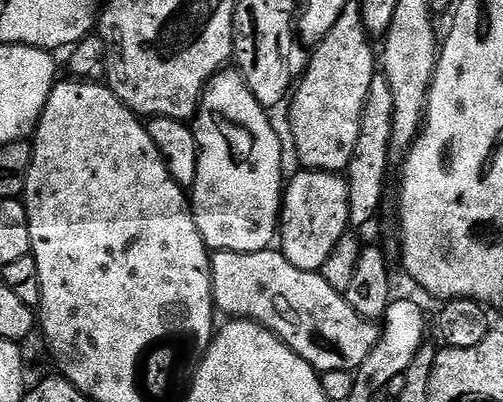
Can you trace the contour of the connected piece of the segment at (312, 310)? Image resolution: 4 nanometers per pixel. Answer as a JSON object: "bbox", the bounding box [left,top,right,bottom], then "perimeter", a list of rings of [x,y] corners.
{"bbox":[210,249,380,373],"perimeter":[[[267,249],[264,251],[214,251],[210,257],[210,272],[212,273],[212,289],[214,290],[214,305],[219,312],[222,311],[226,317],[241,317],[246,321],[253,321],[262,324],[270,331],[274,332],[282,342],[286,343],[292,348],[292,350],[300,357],[304,357],[304,361],[308,361],[314,366],[315,371],[319,373],[332,371],[332,370],[344,370],[351,373],[357,372],[361,367],[362,362],[370,356],[372,349],[380,341],[380,327],[377,322],[364,318],[363,315],[358,315],[356,309],[352,309],[352,305],[346,300],[345,294],[341,291],[337,291],[328,285],[328,281],[321,273],[317,271],[305,271],[300,269],[296,265],[292,265],[292,261],[288,261],[286,256],[282,254],[278,249]]]}

